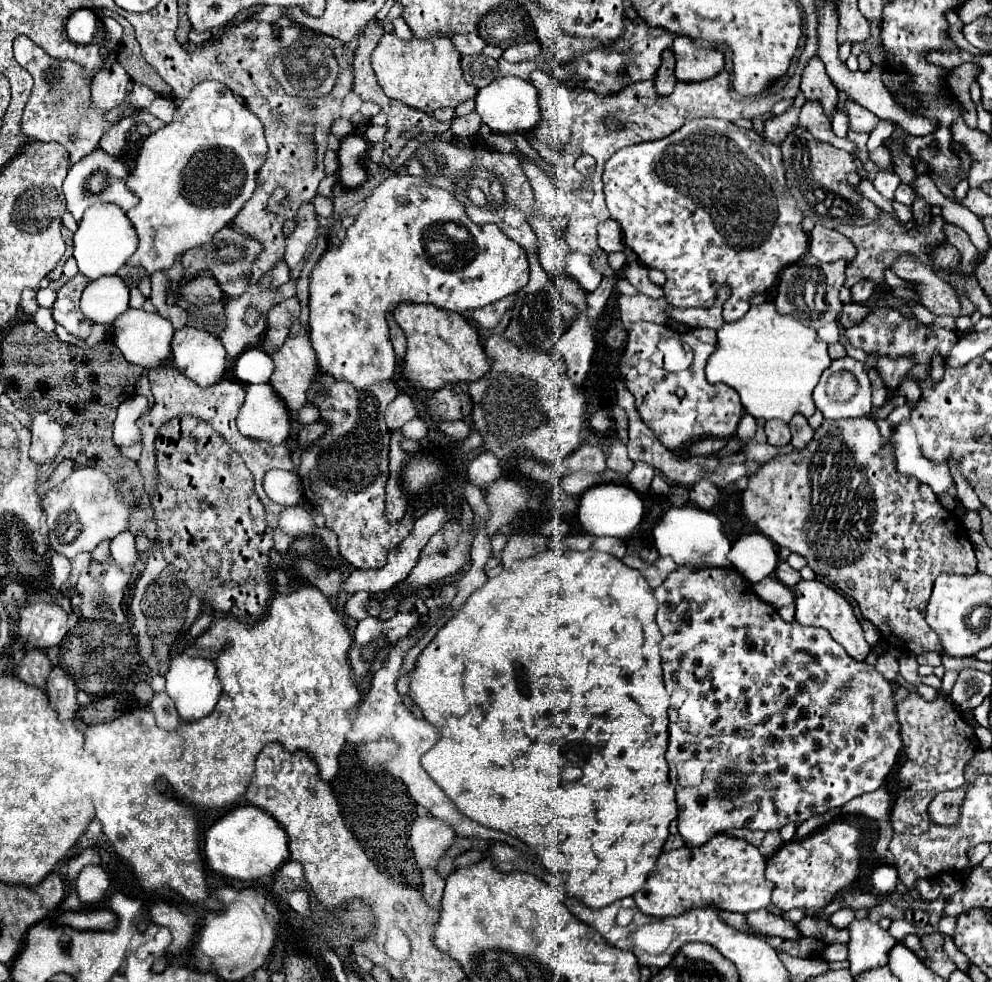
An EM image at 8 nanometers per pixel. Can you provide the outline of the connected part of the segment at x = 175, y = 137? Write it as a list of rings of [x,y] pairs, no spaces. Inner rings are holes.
[[[202,82],[194,86],[188,98],[176,108],[172,122],[164,124],[144,140],[136,166],[130,172],[128,190],[136,194],[140,202],[126,212],[138,234],[138,248],[126,264],[142,268],[144,276],[152,276],[156,270],[170,268],[176,256],[182,256],[186,250],[212,242],[214,234],[228,226],[252,198],[256,172],[262,166],[266,152],[262,124],[240,98],[220,82]]]

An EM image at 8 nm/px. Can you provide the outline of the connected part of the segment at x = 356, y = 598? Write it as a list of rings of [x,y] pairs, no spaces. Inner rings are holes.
[[[358,592],[358,594],[350,596],[346,602],[346,610],[344,610],[346,616],[350,616],[354,620],[364,620],[368,616],[368,612],[366,612],[368,600],[370,600],[370,596],[366,592]]]

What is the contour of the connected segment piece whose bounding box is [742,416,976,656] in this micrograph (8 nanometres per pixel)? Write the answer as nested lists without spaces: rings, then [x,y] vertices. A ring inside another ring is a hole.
[[[866,416],[864,418],[846,418],[846,420],[824,420],[822,426],[814,432],[814,440],[804,450],[792,450],[790,454],[780,454],[774,460],[762,464],[758,474],[754,474],[750,478],[748,488],[742,492],[742,514],[748,518],[750,524],[754,524],[774,544],[786,546],[790,552],[804,556],[808,566],[816,572],[816,576],[826,578],[826,582],[834,584],[838,590],[842,590],[842,594],[846,594],[848,598],[854,598],[862,610],[862,616],[868,618],[882,632],[884,640],[894,642],[894,646],[900,646],[900,648],[908,648],[908,644],[910,644],[910,650],[904,650],[904,652],[910,652],[914,656],[924,654],[924,652],[942,654],[942,646],[938,646],[938,636],[934,634],[934,630],[928,628],[928,624],[924,624],[926,604],[930,600],[932,584],[938,578],[938,574],[942,574],[942,572],[948,572],[948,574],[956,572],[956,574],[964,574],[964,576],[974,574],[976,572],[974,548],[970,546],[966,532],[960,528],[958,522],[954,522],[950,512],[938,502],[938,498],[934,496],[930,486],[920,484],[914,476],[904,476],[898,472],[892,444],[890,444],[890,440],[880,436],[878,424],[874,420],[870,420]]]

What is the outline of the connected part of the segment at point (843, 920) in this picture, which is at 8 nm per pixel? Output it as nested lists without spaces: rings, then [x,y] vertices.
[[[844,908],[844,910],[838,910],[836,914],[830,916],[830,924],[836,929],[841,930],[842,928],[846,928],[846,926],[852,922],[852,918],[854,918],[854,910]]]

